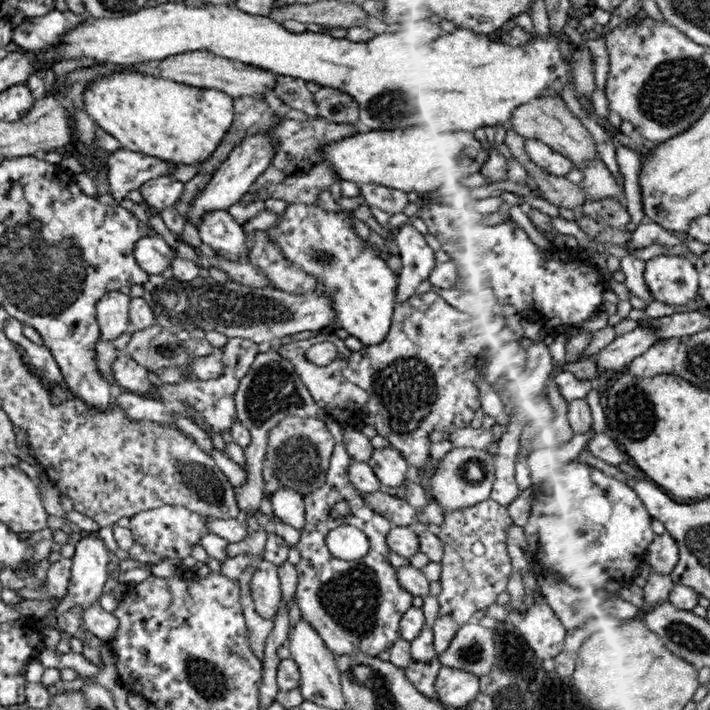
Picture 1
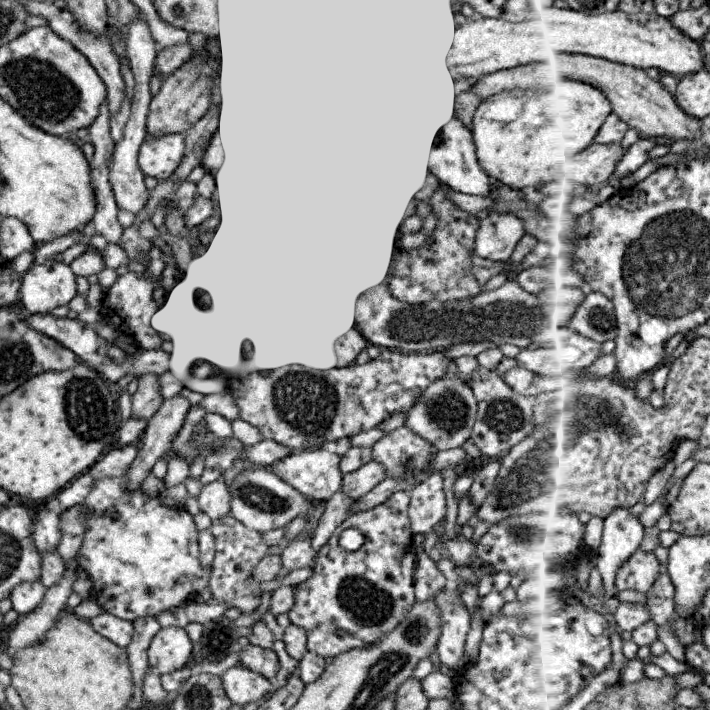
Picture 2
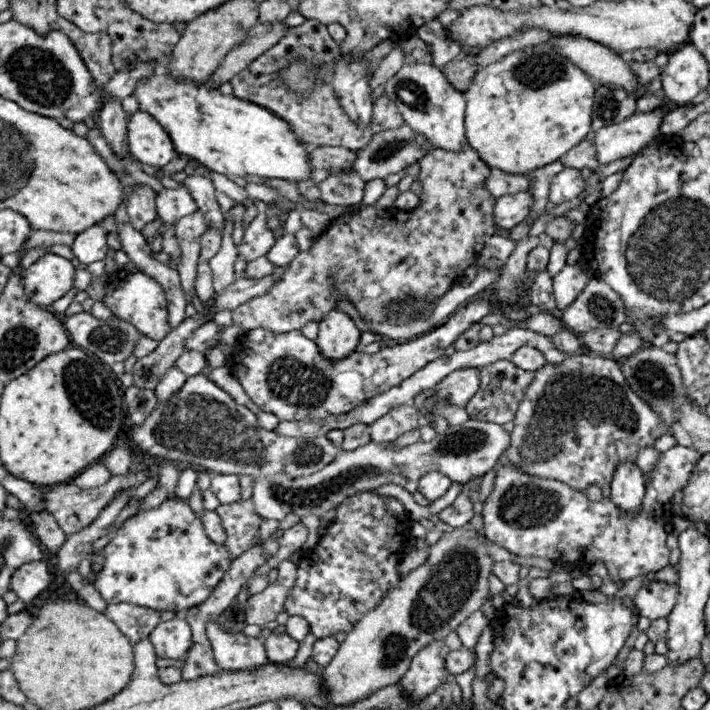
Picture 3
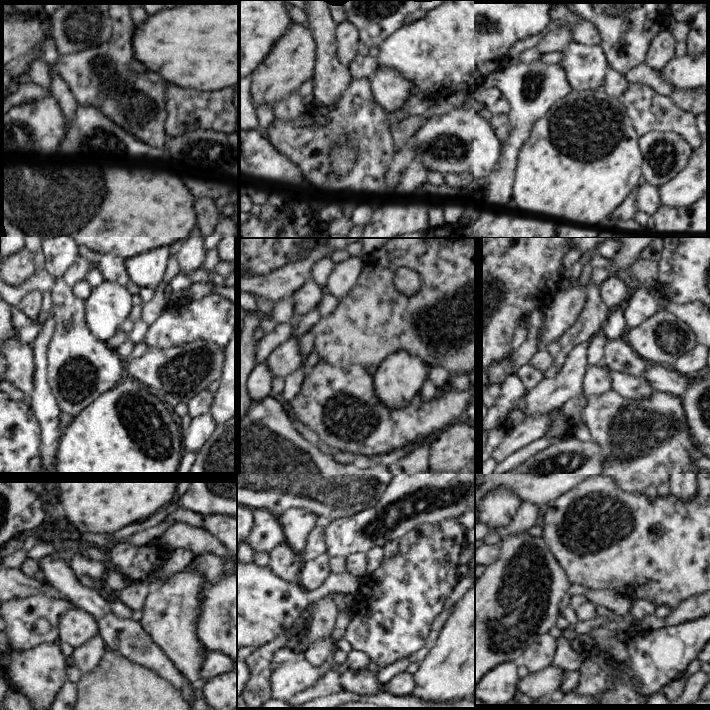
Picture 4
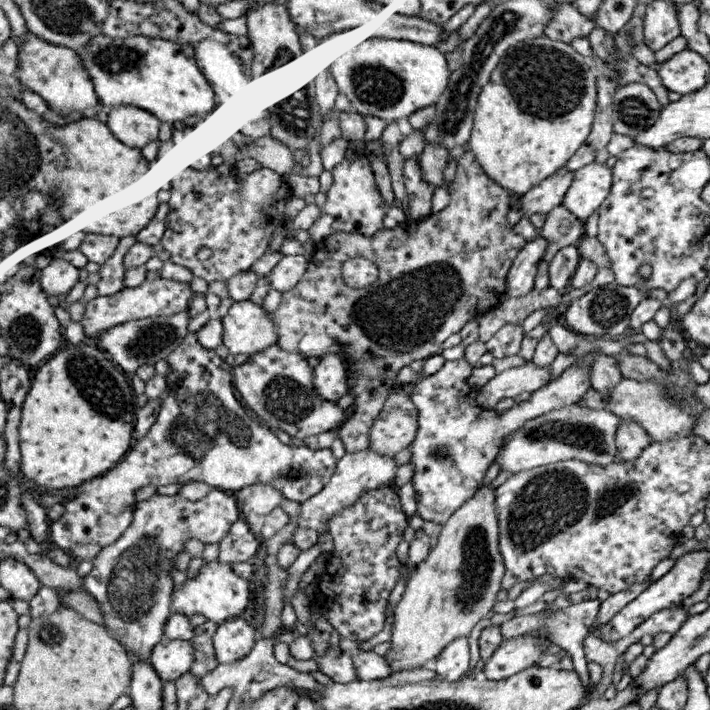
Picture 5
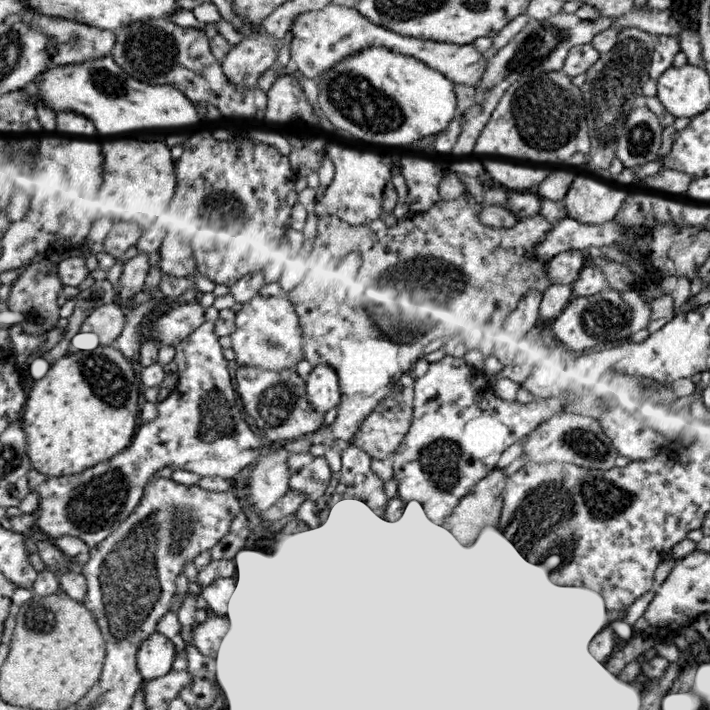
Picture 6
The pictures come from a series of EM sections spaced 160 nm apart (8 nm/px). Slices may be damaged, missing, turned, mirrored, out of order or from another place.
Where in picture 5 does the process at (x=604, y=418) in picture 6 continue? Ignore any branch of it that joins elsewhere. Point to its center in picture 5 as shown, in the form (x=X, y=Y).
(x=630, y=440)

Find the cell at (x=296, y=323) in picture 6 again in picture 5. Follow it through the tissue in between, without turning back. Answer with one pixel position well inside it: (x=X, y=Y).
(x=248, y=328)

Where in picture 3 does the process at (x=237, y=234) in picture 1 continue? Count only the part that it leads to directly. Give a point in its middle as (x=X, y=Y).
(x=510, y=210)

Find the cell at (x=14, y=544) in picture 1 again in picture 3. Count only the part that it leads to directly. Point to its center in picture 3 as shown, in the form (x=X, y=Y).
(x=686, y=629)

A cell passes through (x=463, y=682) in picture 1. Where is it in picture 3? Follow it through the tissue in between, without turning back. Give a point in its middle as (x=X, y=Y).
(x=233, y=651)

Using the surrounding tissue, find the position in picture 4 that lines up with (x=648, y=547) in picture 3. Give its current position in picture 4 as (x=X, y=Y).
(x=709, y=568)

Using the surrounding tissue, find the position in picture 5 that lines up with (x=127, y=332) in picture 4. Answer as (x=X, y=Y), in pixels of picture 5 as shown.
(x=74, y=301)

